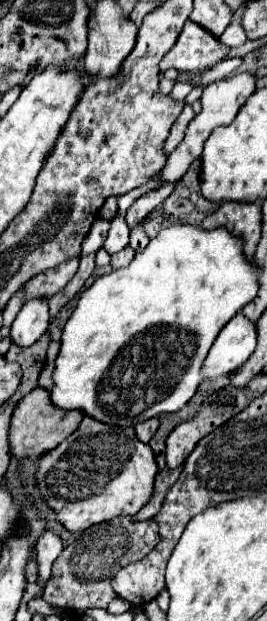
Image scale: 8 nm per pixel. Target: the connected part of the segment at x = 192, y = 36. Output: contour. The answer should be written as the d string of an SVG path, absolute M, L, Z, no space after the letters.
M186 21L176 45L164 55L160 71L174 67L178 71L196 71L210 65L216 65L224 59L228 47L222 47L216 37L194 21Z

